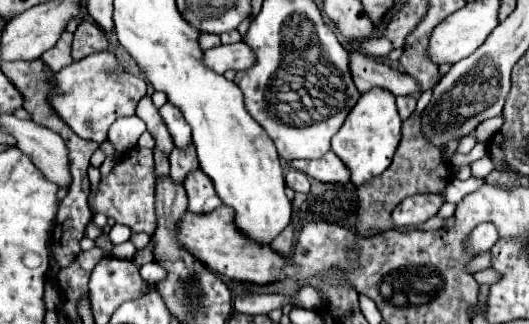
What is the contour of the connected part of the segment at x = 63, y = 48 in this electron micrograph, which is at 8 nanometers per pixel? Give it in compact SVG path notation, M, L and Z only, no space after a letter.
M65 30L65 32L61 34L61 38L57 40L57 44L41 56L41 60L45 62L45 66L47 66L51 72L59 72L63 66L67 66L67 64L73 62L73 60L71 60L71 54L69 54L69 52L71 52L71 38L73 38L73 34Z

